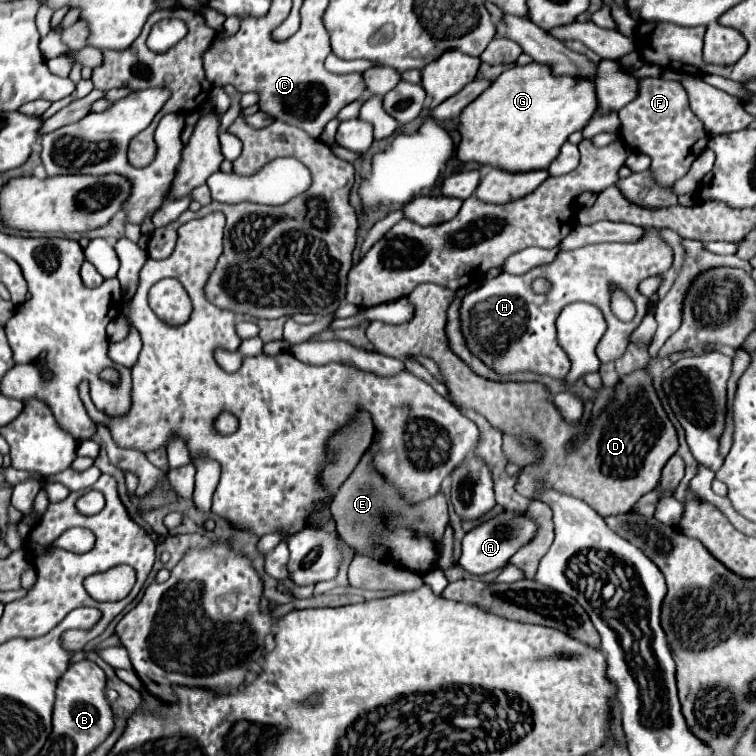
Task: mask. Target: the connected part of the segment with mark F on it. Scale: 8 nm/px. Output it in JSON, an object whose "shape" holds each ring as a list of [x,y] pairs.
{"shape":[[[640,78],[638,86],[638,98],[618,112],[622,122],[620,136],[626,146],[652,158],[650,170],[654,172],[658,184],[672,186],[678,178],[682,178],[688,172],[690,164],[706,150],[708,134],[704,132],[702,122],[692,114],[686,90],[680,82],[662,78]]]}

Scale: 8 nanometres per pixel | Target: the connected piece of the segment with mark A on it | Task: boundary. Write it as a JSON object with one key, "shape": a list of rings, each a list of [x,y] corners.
{"shape":[[[504,512],[492,520],[488,520],[486,524],[480,524],[478,528],[474,528],[472,532],[468,532],[462,540],[462,556],[460,556],[460,566],[474,574],[474,576],[482,576],[488,574],[492,570],[504,568],[508,564],[508,560],[516,554],[516,550],[520,546],[524,546],[532,534],[536,532],[534,522],[528,522],[528,518],[524,514],[514,514],[514,512]]]}

